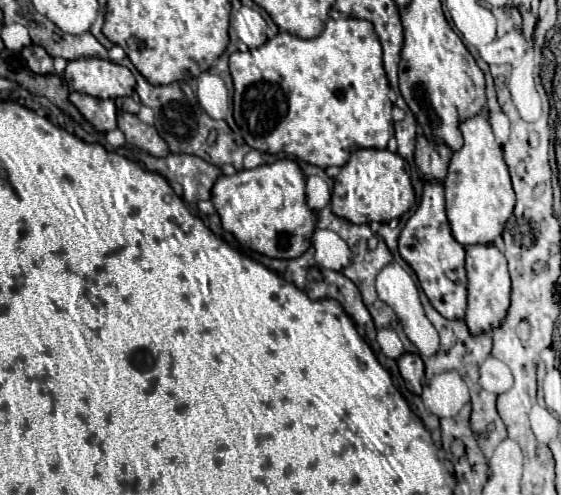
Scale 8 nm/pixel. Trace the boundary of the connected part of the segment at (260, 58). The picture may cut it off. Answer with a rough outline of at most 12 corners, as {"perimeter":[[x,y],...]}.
{"perimeter":[[373,24],[233,52],[245,142],[319,168],[393,136]]}

